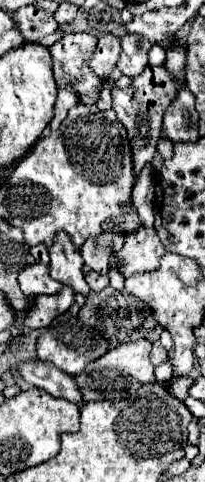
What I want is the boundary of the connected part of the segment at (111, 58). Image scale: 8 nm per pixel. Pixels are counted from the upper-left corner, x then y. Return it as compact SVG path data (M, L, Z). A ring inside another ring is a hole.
M105 34L105 36L99 36L99 44L97 44L97 50L91 58L91 68L93 72L107 80L107 76L111 74L111 70L117 66L117 60L119 60L119 52L121 52L121 46L119 46L119 38L113 36L113 34Z

